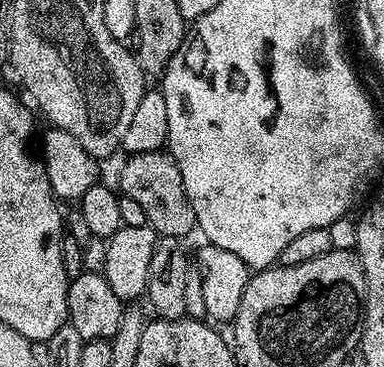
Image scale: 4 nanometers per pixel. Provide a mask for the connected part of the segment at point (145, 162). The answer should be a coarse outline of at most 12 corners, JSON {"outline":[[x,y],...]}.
{"outline":[[169,152],[131,154],[119,190],[161,237],[197,228]]}

